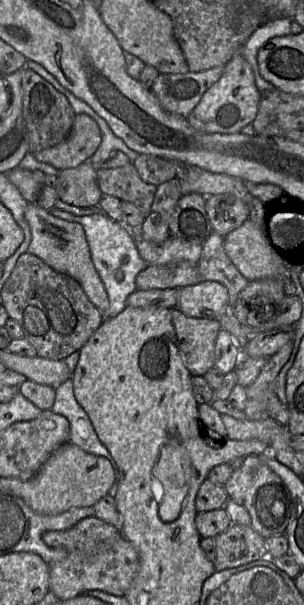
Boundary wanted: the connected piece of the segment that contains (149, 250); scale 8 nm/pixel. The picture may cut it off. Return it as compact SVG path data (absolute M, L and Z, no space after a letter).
M140 228L138 230L138 233L134 235L134 239L139 254L148 263L148 265L175 265L181 261L188 261L192 264L197 265L203 251L202 243L191 242L175 236L170 236L166 241L160 244L147 241L140 235Z

